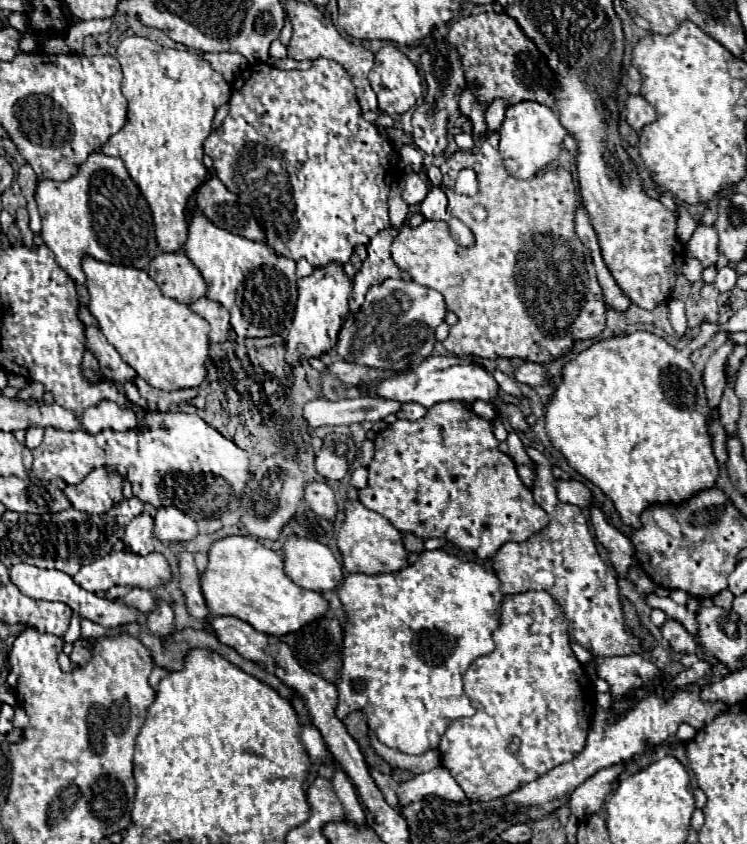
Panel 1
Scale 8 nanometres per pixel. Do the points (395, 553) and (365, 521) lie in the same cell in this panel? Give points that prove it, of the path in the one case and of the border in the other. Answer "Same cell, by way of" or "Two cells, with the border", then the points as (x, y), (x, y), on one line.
Same cell, by way of (383, 551)

